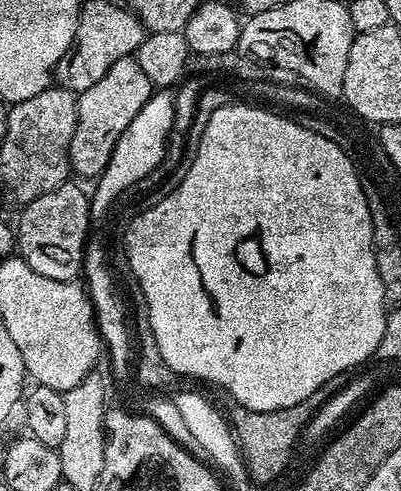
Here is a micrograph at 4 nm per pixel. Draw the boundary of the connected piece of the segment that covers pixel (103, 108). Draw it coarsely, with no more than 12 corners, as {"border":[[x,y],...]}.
{"border":[[124,57],[77,98],[72,172],[97,179],[155,86]]}

